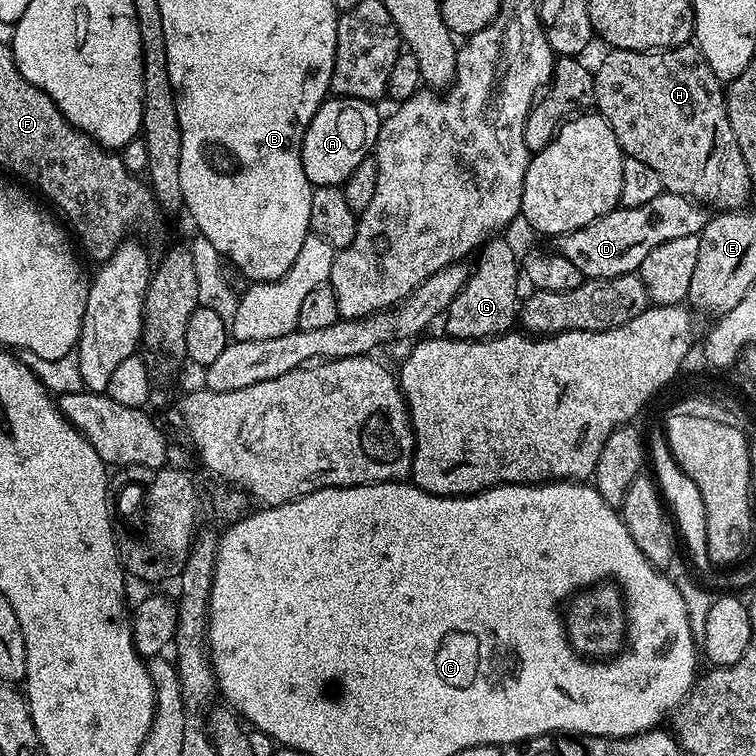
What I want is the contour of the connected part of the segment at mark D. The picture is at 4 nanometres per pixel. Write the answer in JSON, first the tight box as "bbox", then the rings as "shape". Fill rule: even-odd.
{"bbox":[554,191,706,280],"shape":[[[663,191],[658,198],[646,202],[646,206],[617,206],[602,218],[565,236],[555,237],[554,244],[586,278],[609,280],[615,276],[630,276],[642,266],[642,258],[646,258],[654,246],[662,246],[662,242],[670,242],[670,238],[699,236],[706,223],[703,211],[705,209],[692,197]]]}

